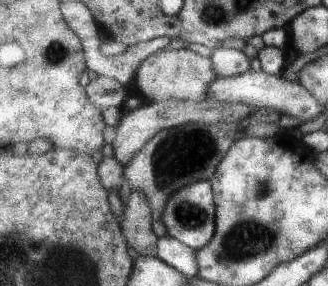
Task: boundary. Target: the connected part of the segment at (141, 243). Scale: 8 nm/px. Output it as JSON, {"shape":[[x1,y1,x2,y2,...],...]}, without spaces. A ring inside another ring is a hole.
{"shape":[[143,190,131,191,121,218,125,238,138,256,158,258,159,237,153,230,153,211]]}

